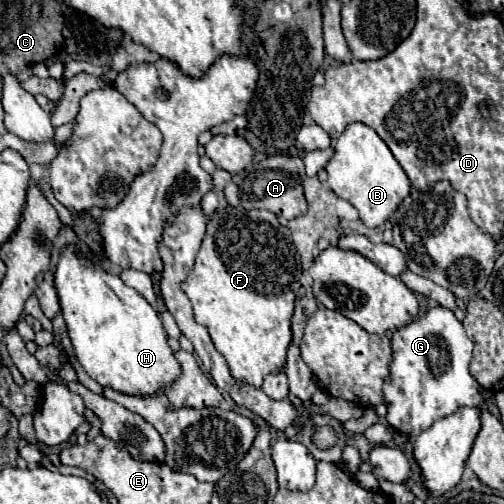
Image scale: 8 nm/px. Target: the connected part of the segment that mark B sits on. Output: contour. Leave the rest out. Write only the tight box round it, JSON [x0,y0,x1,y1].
[326,123,410,227]

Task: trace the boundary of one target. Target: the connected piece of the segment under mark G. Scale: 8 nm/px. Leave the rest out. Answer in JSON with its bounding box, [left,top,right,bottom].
[384,305,484,439]

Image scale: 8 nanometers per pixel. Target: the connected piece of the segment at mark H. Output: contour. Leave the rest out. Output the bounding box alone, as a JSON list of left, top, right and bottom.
[54,243,180,395]

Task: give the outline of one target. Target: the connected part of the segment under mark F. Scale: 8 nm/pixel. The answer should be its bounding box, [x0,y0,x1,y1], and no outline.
[182,205,300,387]

